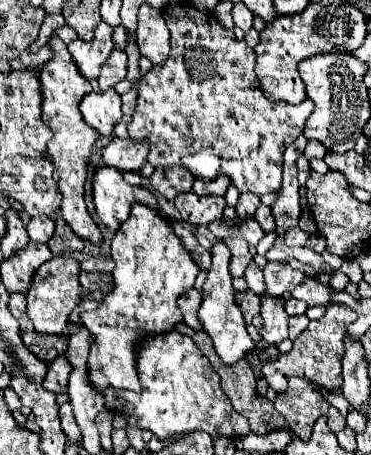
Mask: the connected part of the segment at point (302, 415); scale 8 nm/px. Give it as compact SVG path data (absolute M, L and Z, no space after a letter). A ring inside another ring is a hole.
M292 377L288 389L278 393L274 401L278 413L288 421L290 431L300 439L310 439L312 425L318 417L326 417L328 427L338 433L346 427L346 417L334 409L318 389L314 389L306 379Z

